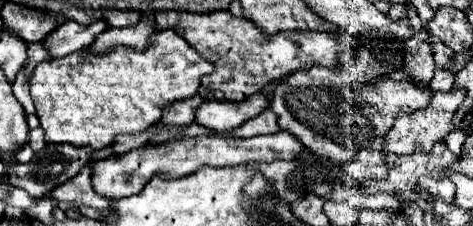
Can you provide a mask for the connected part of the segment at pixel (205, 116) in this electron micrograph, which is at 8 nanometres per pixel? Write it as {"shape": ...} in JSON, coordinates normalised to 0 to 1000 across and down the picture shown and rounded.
{"shape":[[[560,407],[535,416],[514,451],[438,442],[412,487],[412,540],[455,584],[480,584],[505,566],[526,522],[552,504],[564,478],[569,478],[569,425]]]}

